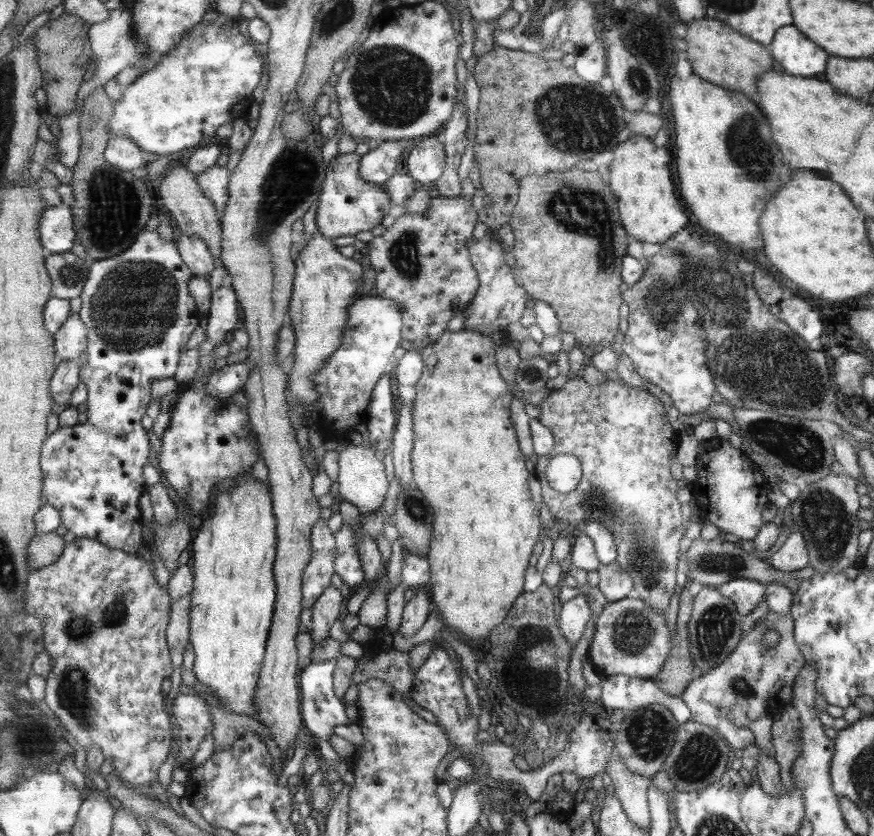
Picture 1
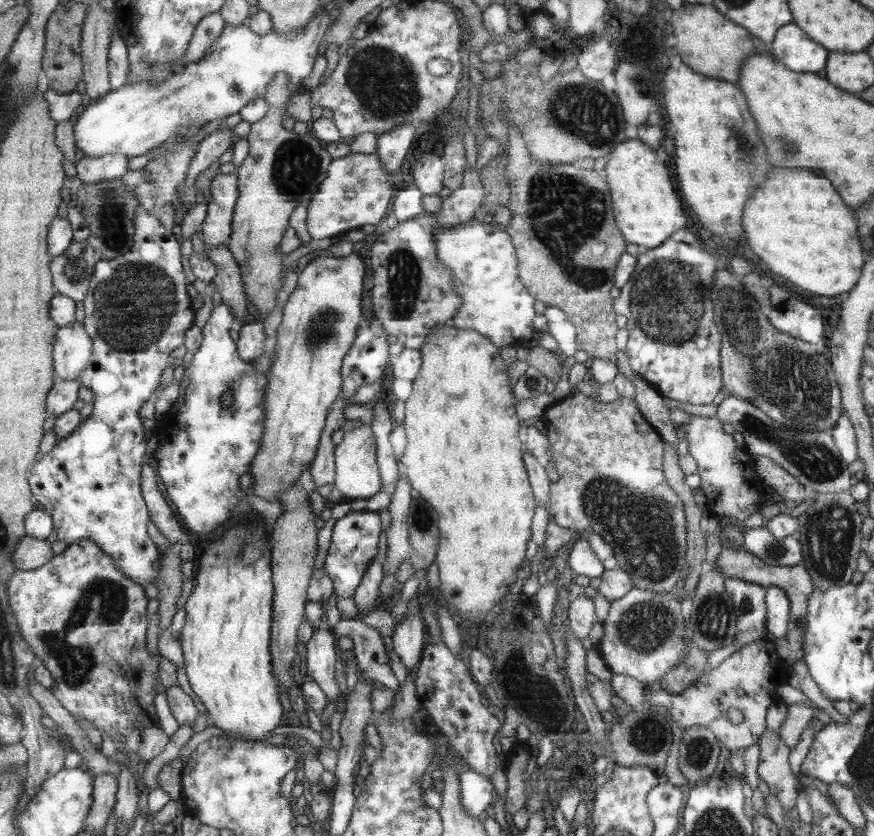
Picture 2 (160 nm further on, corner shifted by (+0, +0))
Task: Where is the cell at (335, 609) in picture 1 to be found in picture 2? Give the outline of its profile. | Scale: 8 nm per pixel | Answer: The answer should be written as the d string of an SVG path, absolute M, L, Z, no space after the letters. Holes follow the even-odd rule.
M324 615L312 629L312 636L305 644L306 658L305 666L308 678L311 679L323 693L327 703L335 703L340 707L343 698L340 698L339 686L335 682L335 664L337 664L337 639L333 630L327 627Z

